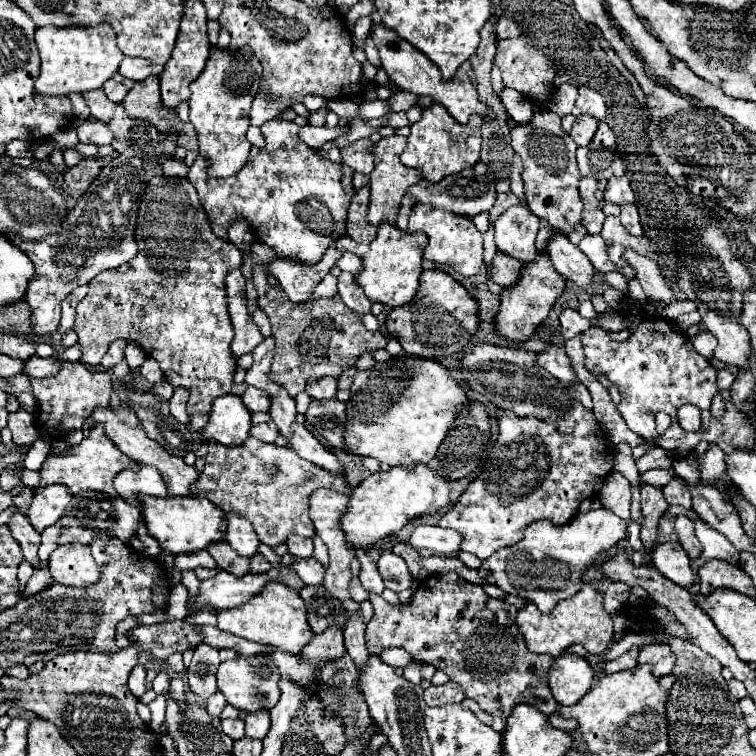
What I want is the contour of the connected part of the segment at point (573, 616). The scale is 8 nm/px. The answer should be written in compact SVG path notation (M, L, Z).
M583 584L577 596L561 600L551 614L543 614L535 604L525 604L517 614L517 628L525 638L529 652L559 656L573 644L583 644L589 654L603 654L613 640L613 618L603 606L603 596L591 586Z

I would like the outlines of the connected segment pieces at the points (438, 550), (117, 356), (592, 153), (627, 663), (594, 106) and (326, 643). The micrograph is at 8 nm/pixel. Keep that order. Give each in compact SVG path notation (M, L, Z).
M419 526L415 528L409 544L415 550L431 550L437 556L457 556L461 546L461 534L453 530L445 530L441 526Z
M115 340L111 346L109 346L109 350L107 350L107 354L103 356L103 360L101 360L101 366L103 366L103 370L113 370L121 360L123 360L123 350L125 350L125 340Z
M607 122L599 124L593 142L589 146L577 148L581 176L593 176L597 180L623 176L631 172L631 162L641 158L647 160L647 152L635 158L633 154L623 154L623 150L617 150L617 130L611 128Z
M631 648L629 652L621 654L619 658L611 660L611 662L605 662L603 666L603 672L605 674L615 674L615 672L623 672L623 670L629 670L629 668L635 668L637 666L637 656L639 656L639 648Z
M579 86L577 108L579 108L581 112L587 112L587 114L591 114L591 116L599 118L599 120L603 120L603 118L605 118L605 110L607 110L603 96L601 96L599 92L595 92L595 90L591 90L591 88L587 88L587 86Z
M327 628L323 634L313 636L311 640L313 644L309 648L305 648L303 656L311 662L315 662L315 672L319 672L319 660L337 660L345 654L345 646L343 646L343 630L341 628Z

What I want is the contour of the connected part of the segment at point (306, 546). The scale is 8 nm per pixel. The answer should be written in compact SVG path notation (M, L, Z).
M289 534L287 540L285 540L285 544L287 544L289 554L293 554L295 558L309 558L313 554L313 542L311 542L311 538Z

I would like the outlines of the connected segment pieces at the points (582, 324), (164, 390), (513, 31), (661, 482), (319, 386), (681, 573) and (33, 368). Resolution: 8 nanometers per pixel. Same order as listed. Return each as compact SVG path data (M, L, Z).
M565 308L559 316L559 322L561 322L561 334L565 340L577 336L577 334L583 334L585 330L591 328L591 322L587 318L583 318L577 310L573 308Z
M161 380L161 382L157 382L157 384L151 388L151 394L159 396L159 398L163 398L163 400L169 400L169 398L173 396L173 386L167 384L167 380Z
M499 16L499 20L497 20L497 36L499 36L499 38L515 38L515 36L519 36L519 34L521 34L521 32L519 32L517 24L515 24L511 18Z
M649 470L649 472L645 472L643 476L641 476L641 482L645 482L645 484L653 484L653 486L657 486L657 488L663 488L669 480L671 480L671 472L667 470Z
M337 378L309 380L309 384L305 386L305 392L307 392L311 398L317 398L317 400L335 398L335 392L337 392Z
M665 542L655 546L651 552L655 568L667 576L671 582L689 588L695 584L695 576L691 570L691 560L679 542Z
M31 356L29 360L25 360L25 374L31 376L31 378L47 378L47 376L57 374L59 364L61 364L59 360Z

